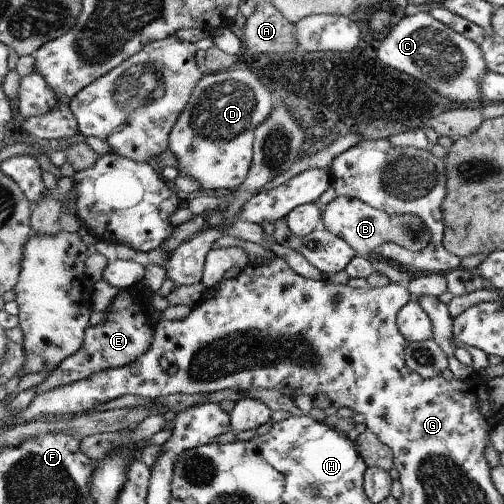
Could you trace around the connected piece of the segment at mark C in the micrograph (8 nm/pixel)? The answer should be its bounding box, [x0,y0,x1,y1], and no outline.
[377,12,488,103]

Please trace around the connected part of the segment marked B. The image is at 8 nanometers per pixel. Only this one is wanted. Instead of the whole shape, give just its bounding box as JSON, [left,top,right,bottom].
[321,196,431,257]

